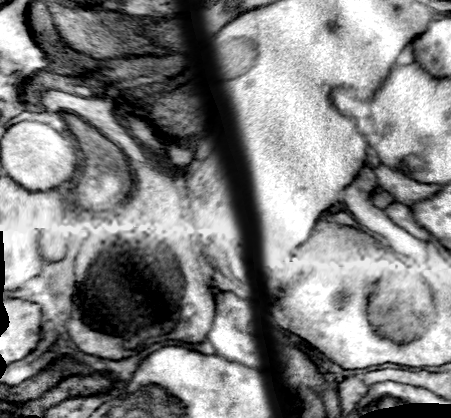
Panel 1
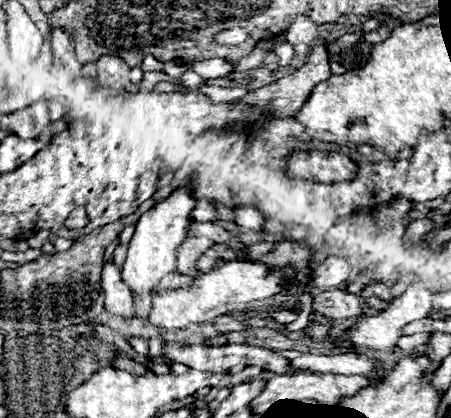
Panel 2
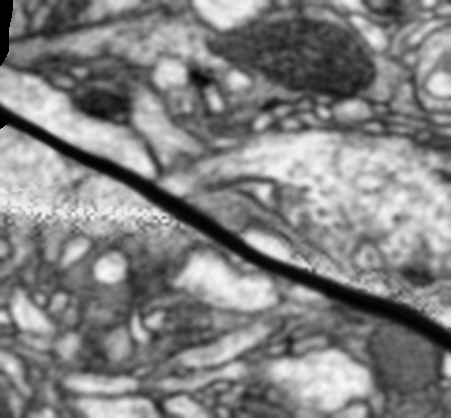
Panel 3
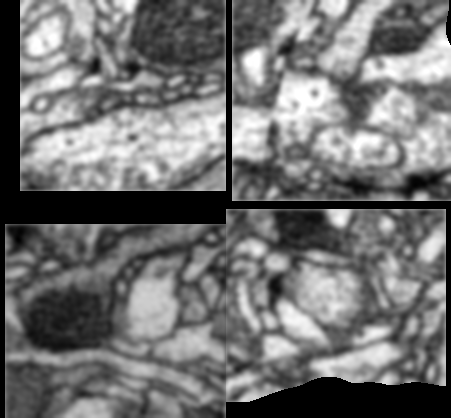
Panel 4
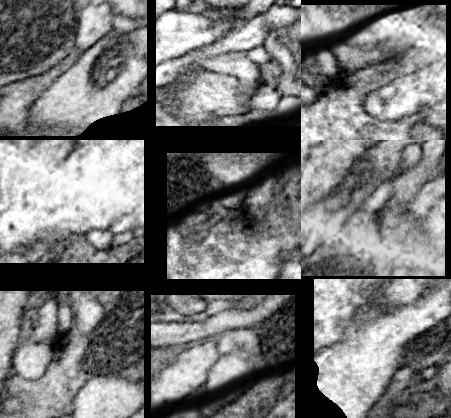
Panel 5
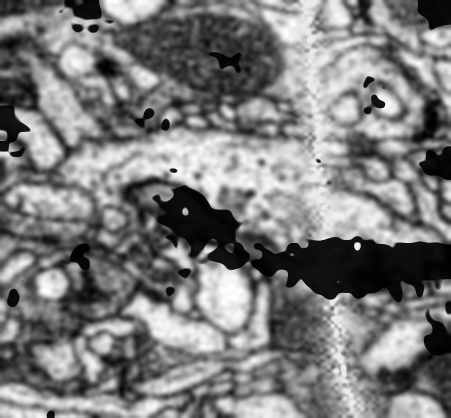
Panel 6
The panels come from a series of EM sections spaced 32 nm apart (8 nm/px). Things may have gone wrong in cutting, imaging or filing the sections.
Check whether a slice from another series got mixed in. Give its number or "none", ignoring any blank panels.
1

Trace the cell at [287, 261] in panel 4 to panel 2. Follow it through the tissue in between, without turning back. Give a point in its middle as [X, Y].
[285, 317]

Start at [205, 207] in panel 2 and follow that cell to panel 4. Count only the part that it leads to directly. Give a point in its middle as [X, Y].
[202, 258]

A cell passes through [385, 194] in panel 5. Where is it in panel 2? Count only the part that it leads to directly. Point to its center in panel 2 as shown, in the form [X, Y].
[1, 95]

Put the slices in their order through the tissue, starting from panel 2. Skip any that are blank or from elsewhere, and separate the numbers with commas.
2, 3, 6, 5, 4

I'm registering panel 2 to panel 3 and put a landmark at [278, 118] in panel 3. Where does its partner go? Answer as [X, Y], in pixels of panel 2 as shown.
[175, 76]

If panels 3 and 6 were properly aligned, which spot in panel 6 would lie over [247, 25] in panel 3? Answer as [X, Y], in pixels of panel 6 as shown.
[152, 22]

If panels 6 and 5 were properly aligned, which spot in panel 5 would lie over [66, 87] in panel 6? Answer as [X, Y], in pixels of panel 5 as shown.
[14, 337]

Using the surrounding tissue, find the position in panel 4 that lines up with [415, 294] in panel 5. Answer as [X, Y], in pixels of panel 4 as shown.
[388, 94]

